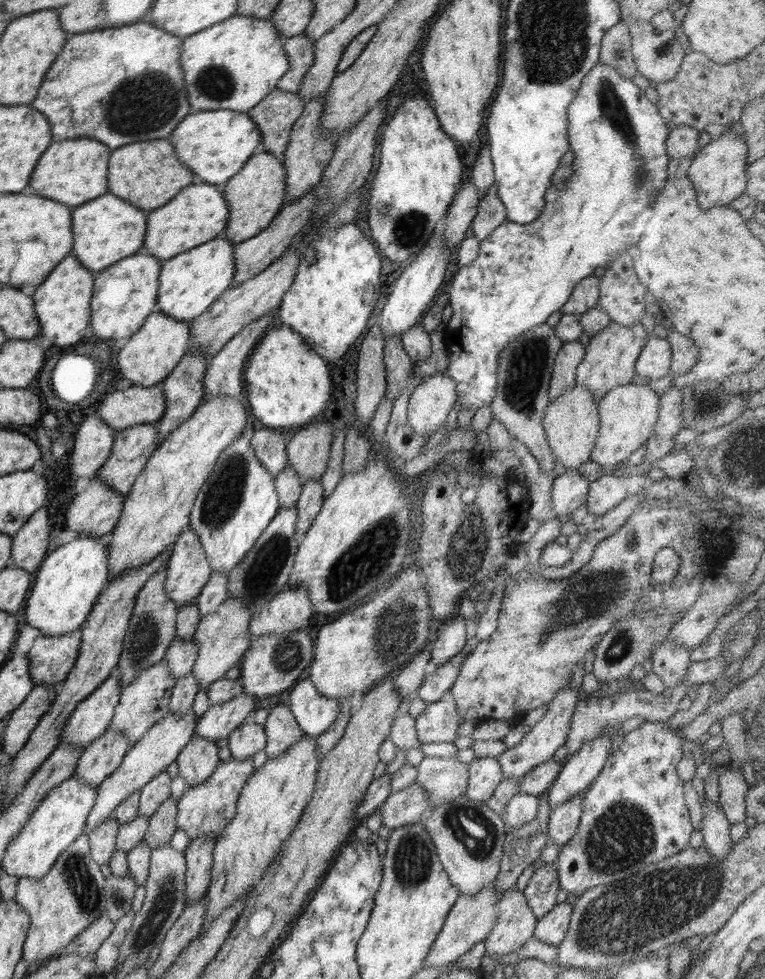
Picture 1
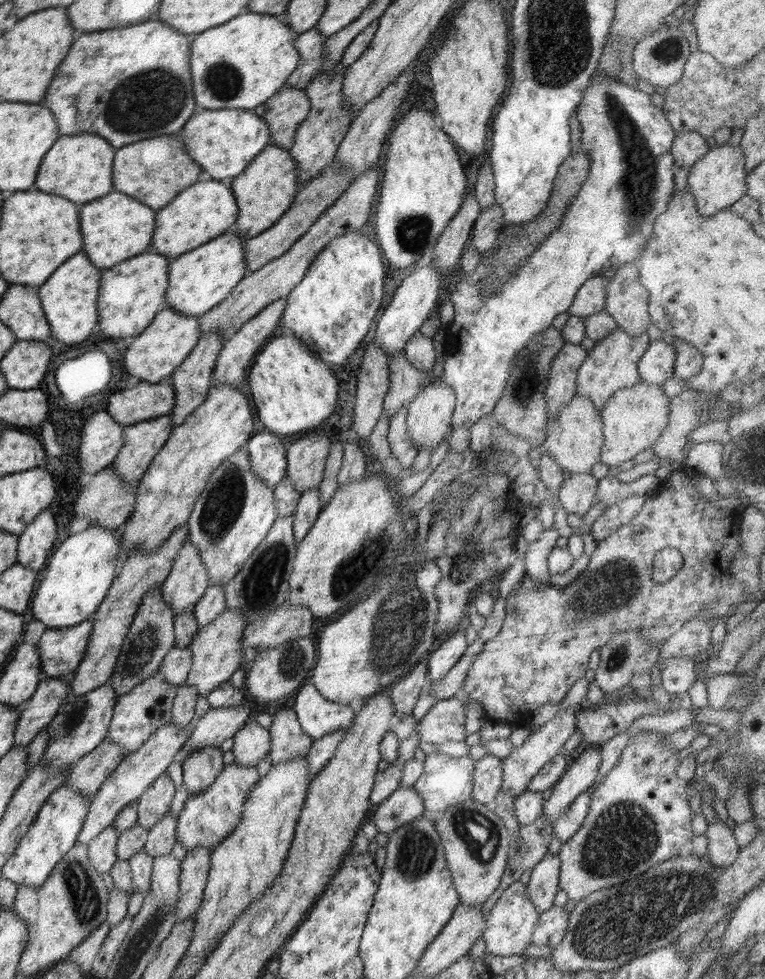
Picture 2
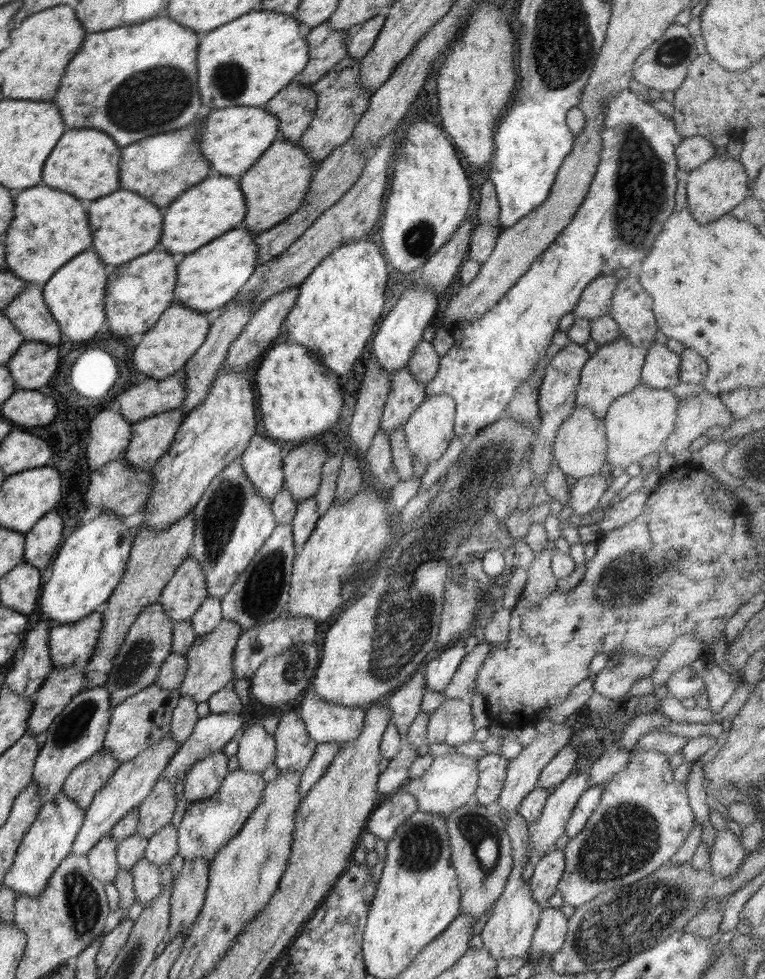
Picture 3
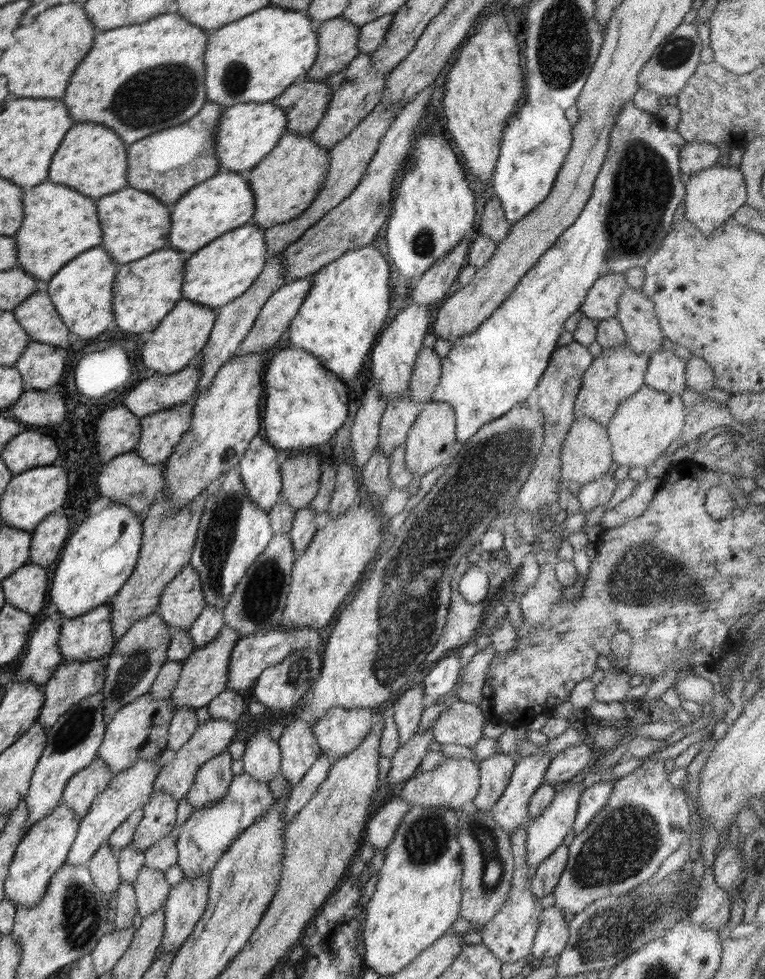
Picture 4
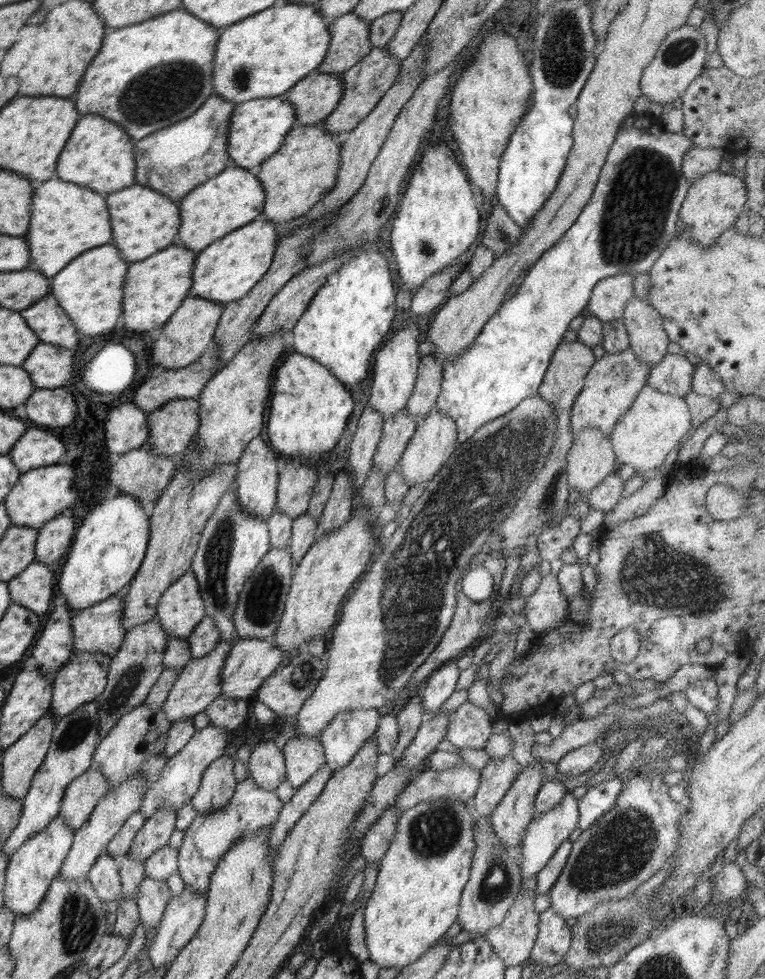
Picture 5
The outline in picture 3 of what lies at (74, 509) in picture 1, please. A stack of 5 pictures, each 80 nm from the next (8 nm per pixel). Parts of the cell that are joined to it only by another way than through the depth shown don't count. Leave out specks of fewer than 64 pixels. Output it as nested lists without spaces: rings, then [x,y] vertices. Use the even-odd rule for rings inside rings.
[[[120,456],[118,460],[91,473],[90,485],[84,496],[85,508],[100,506],[103,512],[119,516],[126,526],[138,527],[145,517],[145,504],[152,492],[152,476],[152,470],[134,469],[126,463],[124,456]]]

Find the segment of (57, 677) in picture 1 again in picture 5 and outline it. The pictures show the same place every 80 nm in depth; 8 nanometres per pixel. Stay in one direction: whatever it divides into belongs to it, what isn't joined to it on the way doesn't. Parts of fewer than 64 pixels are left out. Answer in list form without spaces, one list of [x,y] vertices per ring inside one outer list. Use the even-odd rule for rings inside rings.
[[[125,591],[79,610],[71,618],[71,643],[76,652],[101,652],[113,657],[128,628],[123,626]]]

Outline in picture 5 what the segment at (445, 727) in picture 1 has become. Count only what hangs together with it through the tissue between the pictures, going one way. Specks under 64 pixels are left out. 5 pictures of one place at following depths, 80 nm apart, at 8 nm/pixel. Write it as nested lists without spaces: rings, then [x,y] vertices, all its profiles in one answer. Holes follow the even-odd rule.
[[[466,701],[449,714],[446,738],[458,748],[484,749],[493,723],[484,709]]]

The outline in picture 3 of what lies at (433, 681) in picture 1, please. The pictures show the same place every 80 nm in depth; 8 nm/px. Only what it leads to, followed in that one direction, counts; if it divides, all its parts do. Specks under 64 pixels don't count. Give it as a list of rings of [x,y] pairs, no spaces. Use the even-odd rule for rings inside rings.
[[[478,643],[470,653],[466,653],[458,670],[452,676],[450,684],[444,688],[443,693],[447,698],[456,699],[469,698],[475,694],[473,692],[474,686],[476,686],[476,678],[478,678],[478,669],[481,668],[485,661],[486,655],[491,651],[491,645],[489,643]]]

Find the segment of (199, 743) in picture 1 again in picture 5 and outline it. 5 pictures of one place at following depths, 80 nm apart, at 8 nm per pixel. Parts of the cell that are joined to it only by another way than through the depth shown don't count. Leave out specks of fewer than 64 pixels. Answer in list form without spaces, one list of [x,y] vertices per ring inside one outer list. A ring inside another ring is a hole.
[[[222,755],[208,765],[202,775],[200,788],[191,800],[192,806],[199,814],[213,813],[229,803],[237,785],[232,771],[235,761]]]

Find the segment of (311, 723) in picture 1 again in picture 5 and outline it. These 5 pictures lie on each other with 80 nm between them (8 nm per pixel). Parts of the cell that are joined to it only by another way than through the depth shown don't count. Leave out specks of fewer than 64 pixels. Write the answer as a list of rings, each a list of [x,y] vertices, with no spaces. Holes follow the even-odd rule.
[[[358,709],[338,713],[321,730],[318,736],[321,745],[324,747],[326,764],[333,770],[346,766],[353,756],[362,748],[362,745],[374,736],[379,720],[382,715],[377,709]]]

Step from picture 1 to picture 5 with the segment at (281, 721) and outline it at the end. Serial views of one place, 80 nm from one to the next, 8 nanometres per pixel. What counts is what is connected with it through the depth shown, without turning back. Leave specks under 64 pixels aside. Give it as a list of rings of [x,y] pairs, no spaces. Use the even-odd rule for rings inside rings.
[[[292,735],[281,751],[285,756],[285,780],[295,790],[326,765],[324,747],[318,738]]]

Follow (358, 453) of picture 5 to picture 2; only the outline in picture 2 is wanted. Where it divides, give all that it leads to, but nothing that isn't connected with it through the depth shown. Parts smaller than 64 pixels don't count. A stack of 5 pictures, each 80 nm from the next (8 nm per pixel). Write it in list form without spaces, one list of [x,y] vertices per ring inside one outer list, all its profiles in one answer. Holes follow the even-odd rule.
[[[371,341],[362,356],[358,374],[356,406],[354,406],[354,436],[368,440],[378,418],[383,414],[383,403],[390,386],[388,358],[385,352]]]

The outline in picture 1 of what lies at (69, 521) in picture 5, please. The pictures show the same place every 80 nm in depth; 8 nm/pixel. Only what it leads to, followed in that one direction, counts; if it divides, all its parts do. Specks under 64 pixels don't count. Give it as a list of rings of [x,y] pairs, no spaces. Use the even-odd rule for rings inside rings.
[[[46,506],[40,507],[12,537],[10,564],[35,574],[46,556],[50,532]]]

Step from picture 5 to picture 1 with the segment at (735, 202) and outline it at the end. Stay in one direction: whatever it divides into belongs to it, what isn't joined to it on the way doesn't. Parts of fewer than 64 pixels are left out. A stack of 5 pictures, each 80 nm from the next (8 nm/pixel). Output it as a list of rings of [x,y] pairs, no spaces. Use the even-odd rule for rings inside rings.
[[[731,129],[712,139],[694,155],[687,177],[693,184],[697,203],[703,209],[727,205],[745,193],[747,185],[748,145],[744,135],[737,135]]]

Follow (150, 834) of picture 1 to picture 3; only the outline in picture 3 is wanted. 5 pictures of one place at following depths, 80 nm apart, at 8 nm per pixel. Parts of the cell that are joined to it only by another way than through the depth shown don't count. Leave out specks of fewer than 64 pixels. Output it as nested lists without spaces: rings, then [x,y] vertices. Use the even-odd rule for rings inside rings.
[[[170,824],[155,832],[148,840],[144,856],[155,865],[168,865],[179,854],[177,829]]]

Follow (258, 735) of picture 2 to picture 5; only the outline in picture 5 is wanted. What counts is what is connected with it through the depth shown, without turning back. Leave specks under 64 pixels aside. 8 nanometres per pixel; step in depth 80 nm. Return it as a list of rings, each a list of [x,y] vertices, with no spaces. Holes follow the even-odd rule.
[[[274,740],[260,741],[250,750],[248,770],[264,790],[274,791],[285,779],[285,756]]]

